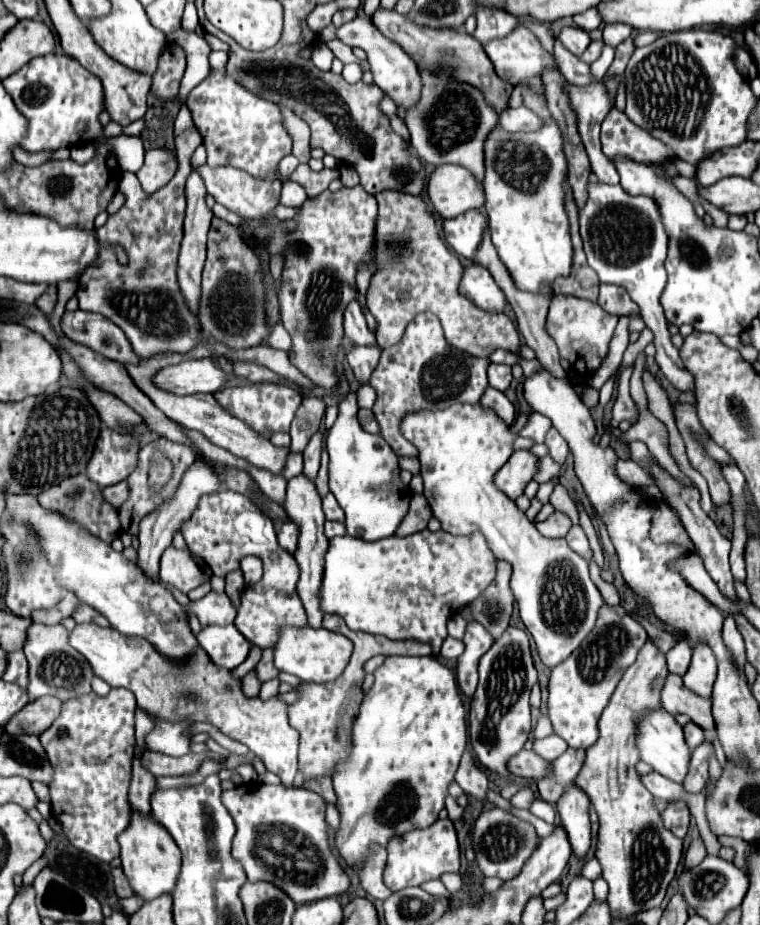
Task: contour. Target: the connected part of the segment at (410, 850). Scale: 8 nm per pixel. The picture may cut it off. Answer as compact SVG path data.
M439 819L431 827L407 831L401 837L395 837L389 845L389 859L385 865L385 885L391 891L401 891L403 887L421 885L429 879L439 879L443 873L459 873L461 851L457 843L457 831L451 819Z

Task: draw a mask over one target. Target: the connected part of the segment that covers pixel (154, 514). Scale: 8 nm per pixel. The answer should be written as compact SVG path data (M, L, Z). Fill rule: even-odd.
M197 459L183 475L175 495L167 501L163 501L155 511L151 511L151 515L143 517L143 525L139 525L139 549L137 549L137 567L145 573L151 575L151 579L159 579L159 557L163 553L163 549L167 547L167 543L173 541L173 533L181 527L183 521L189 519L189 515L193 513L193 509L197 507L201 495L205 493L215 493L219 491L223 485L223 477L215 471L213 465L209 465L207 461Z

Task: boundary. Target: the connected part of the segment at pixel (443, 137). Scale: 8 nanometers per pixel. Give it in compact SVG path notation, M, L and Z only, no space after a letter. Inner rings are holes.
M421 71L421 79L421 101L411 107L405 117L405 125L411 133L411 145L419 159L435 167L441 163L457 163L467 167L475 179L483 179L483 143L499 117L485 103L483 93L471 85L439 77L431 71Z

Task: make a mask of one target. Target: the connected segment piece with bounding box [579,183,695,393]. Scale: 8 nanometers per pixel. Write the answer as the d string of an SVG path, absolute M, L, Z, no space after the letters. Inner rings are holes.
M589 183L587 193L587 203L579 209L579 225L583 249L591 269L599 275L601 283L613 283L627 289L631 299L639 305L641 319L645 321L647 329L653 331L653 345L657 349L655 361L661 367L663 375L681 393L693 393L695 379L683 365L679 349L671 343L667 319L659 303L659 297L667 283L665 257L669 239L659 219L659 207L655 199L647 195L627 195L627 191L623 191L621 185L605 183Z

